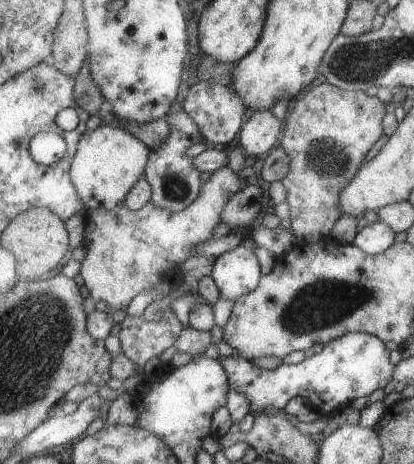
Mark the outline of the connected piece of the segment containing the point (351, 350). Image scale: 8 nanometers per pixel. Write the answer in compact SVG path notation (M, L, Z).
M359 331L332 340L320 354L298 365L282 364L280 369L267 369L241 354L223 357L222 363L230 374L231 386L250 398L253 416L276 414L286 409L290 399L310 396L331 417L351 405L356 398L371 396L392 382L396 364L390 360L390 354L392 352L382 338Z

